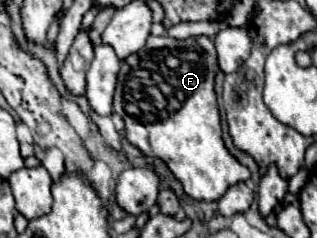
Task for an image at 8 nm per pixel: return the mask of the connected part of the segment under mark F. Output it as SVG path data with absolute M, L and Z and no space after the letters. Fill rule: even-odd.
M169 35L149 37L147 45L121 63L121 71L117 77L117 89L113 99L113 111L119 113L125 121L127 139L143 151L143 155L163 159L173 175L183 183L183 189L189 197L197 201L217 201L223 193L239 183L247 181L249 169L241 165L225 147L221 133L221 117L217 109L215 97L215 75L217 75L217 51L213 47L213 39L199 35L189 39L173 39Z

